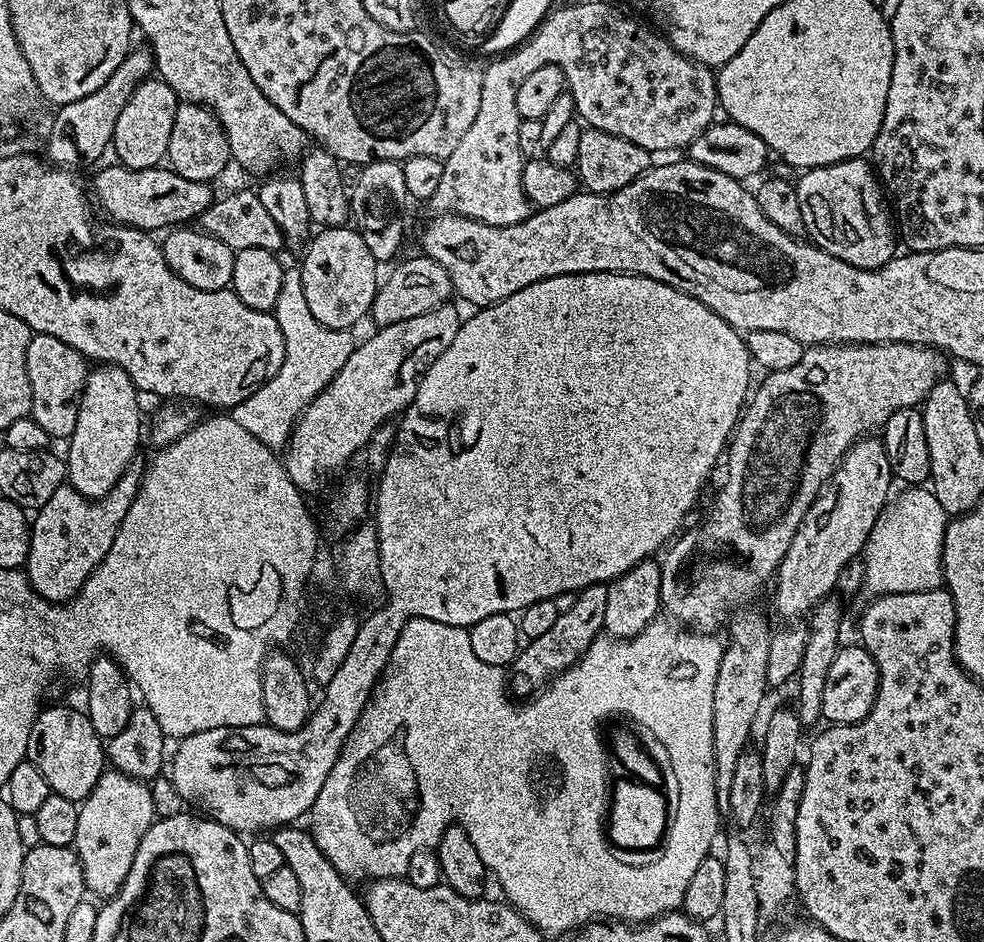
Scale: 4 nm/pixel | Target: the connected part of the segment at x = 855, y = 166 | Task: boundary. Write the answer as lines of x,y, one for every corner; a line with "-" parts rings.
867,159
843,160
807,169
799,176
795,185
803,224
817,247
859,269
878,269
893,259
898,250
894,218
877,173

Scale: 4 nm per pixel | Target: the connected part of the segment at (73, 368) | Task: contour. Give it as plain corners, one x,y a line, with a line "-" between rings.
37,332
30,346
26,346
26,374
30,378
32,395
30,415
53,441
67,441
74,434
74,425
78,423
80,395
89,371
90,364
86,357
74,350
74,346
66,346
62,338

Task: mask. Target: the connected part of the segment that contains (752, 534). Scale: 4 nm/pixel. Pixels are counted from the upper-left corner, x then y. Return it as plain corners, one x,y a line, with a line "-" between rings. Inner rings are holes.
894,342
893,344
818,344
805,347
802,359
795,366
790,366
790,370
778,370
767,373
760,385
755,385
750,399
736,424
736,431
733,432
731,441
726,449
726,464
728,469
724,472
724,485
720,488
720,493
716,496
716,501
712,504
712,509
708,512
708,517
701,522
697,528
681,531
667,545
663,553
664,560
659,561
662,570
662,594
660,595
660,607
675,623
689,629
705,634
716,634
725,627
726,621
738,609
741,609
748,599
754,597
764,583
771,581
777,570
780,569
782,558
786,558
786,550
790,550
790,542
802,526
802,518
806,518
806,510
818,498
818,494
824,491
827,483
831,480
836,469
840,466
840,459
851,444
857,440
867,437
872,432
885,425
896,411
903,408
915,408
923,405
924,399
930,394
930,390
939,380
945,379
944,360
945,353
939,352
937,348
930,348
926,344
903,344

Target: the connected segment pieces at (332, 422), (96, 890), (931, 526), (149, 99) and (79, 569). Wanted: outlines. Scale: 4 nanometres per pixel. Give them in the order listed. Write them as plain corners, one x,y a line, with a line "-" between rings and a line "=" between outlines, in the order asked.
452,302
439,304
426,314
418,314
418,318
377,327
376,333
369,340
361,339
357,343
350,358
346,358
346,366
342,366
338,374
334,374
328,387
314,398
314,402
305,406
303,414
296,421
296,426
288,438
282,459
285,470
290,474
290,482
294,482
296,488
305,494
318,491
320,483
327,478
328,472
336,472
343,464
350,463
352,455
362,451
371,442
372,435
391,416
399,417
404,409
412,405
412,399
426,370
434,362
434,358
438,358
442,350
446,350
450,342
454,342
454,334
458,334
462,315
460,316
459,310
454,305
=
105,770
79,809
74,851
82,866
84,887
93,897
114,897
122,882
126,882
130,866
134,866
138,842
146,830
150,830
153,820
157,819
154,798
150,798
150,790
145,781
135,780
132,776
115,770
=
908,486
905,492
897,491
880,512
874,530
864,544
864,588
873,597
889,596
895,592
921,592
938,588
944,582
944,532
948,528
949,515
942,510
942,502
924,486
=
149,78
144,80
143,83
139,84
139,86
135,88
135,93
131,96
130,101
127,102
126,106
122,108
122,112
118,116
118,123
114,128
114,134
112,136
113,137
112,150
113,153
116,152
117,154
117,156
115,156
117,158
117,161
122,165
124,165
125,168
130,169
148,169
157,167
167,157
170,133
174,126
174,116
175,114
177,114
177,106
179,103
180,99
177,96
176,92
170,89
170,86
159,78
=
133,462
128,465
128,469
118,478
118,482
110,491
97,498
90,500
88,497
78,494
71,484
65,484
58,490
54,490
54,495
40,508
35,509
30,520
32,533
30,534
30,550
28,551
28,563
26,565
26,575
32,583
32,591
44,600
49,600
52,604
64,604
71,602
80,594
82,586
90,578
90,574
100,565
102,558
110,550
110,545
114,543
114,538
134,502
134,498
140,493
140,481
144,479
146,471
145,465
140,462

